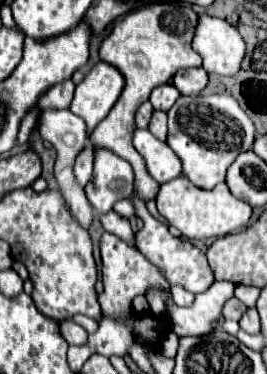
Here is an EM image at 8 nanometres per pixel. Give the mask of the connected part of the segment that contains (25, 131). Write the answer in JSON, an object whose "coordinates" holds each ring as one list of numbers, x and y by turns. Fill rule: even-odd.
{"coordinates":[[36,105,31,112,29,112,22,120,17,140,19,143,24,144,27,143,32,135,34,127,37,122,37,118,40,112,40,108]]}

